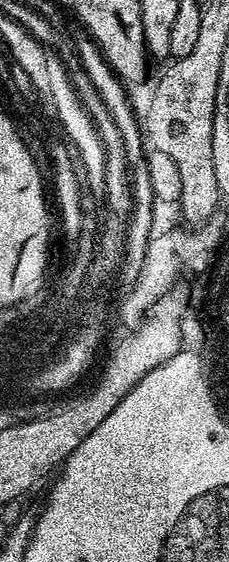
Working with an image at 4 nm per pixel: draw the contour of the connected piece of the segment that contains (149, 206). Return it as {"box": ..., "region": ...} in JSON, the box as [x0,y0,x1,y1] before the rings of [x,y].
{"box":[71,26,155,254],"region":[[[74,26],[71,42],[79,53],[79,61],[83,61],[83,69],[87,69],[87,77],[91,77],[91,85],[99,89],[99,97],[103,97],[103,105],[111,112],[111,117],[115,117],[115,126],[119,133],[123,133],[123,149],[127,149],[127,165],[129,166],[129,183],[133,187],[133,192],[137,194],[136,205],[137,215],[133,215],[133,231],[129,231],[129,249],[136,254],[141,247],[143,236],[148,237],[154,234],[153,227],[153,207],[155,200],[151,189],[151,173],[147,170],[147,140],[143,134],[143,123],[133,112],[133,103],[129,100],[126,84],[111,69],[111,65],[105,60],[105,54],[101,51],[96,41],[90,37],[89,32],[84,27]]]}

